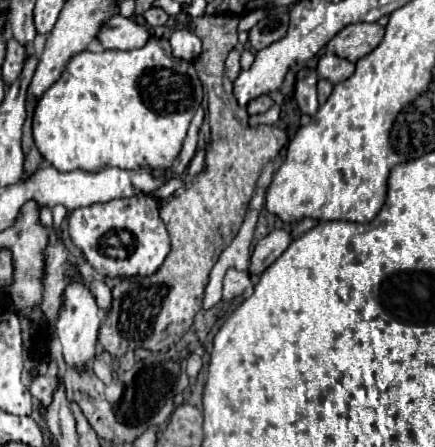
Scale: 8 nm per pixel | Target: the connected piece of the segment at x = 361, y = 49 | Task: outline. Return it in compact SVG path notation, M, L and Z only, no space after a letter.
M350 24L342 28L328 44L326 50L340 58L358 62L362 56L370 54L382 40L384 28L380 24Z

